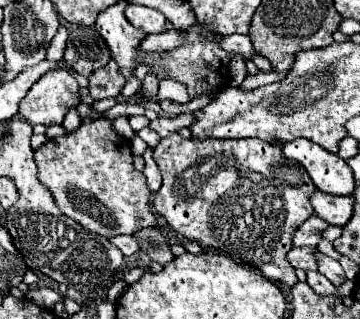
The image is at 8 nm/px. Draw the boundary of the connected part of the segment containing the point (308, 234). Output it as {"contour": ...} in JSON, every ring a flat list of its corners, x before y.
{"contour":[[312,215,308,217,294,233,294,245,296,247,316,247,322,241,322,231,328,227,326,221,320,221,320,217]]}

